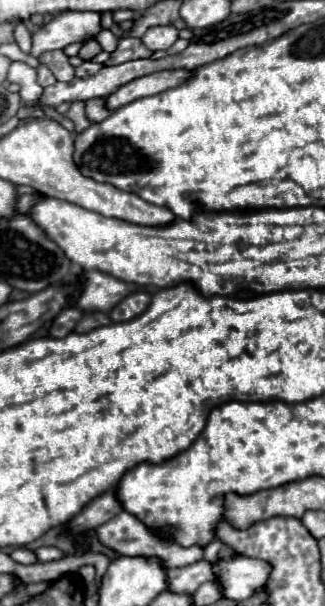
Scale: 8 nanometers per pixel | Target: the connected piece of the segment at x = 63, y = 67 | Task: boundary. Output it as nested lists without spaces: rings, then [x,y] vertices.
[[[49,51],[49,57],[41,55],[39,61],[45,63],[53,71],[57,81],[71,81],[75,77],[73,75],[73,67],[69,65],[65,51]]]

